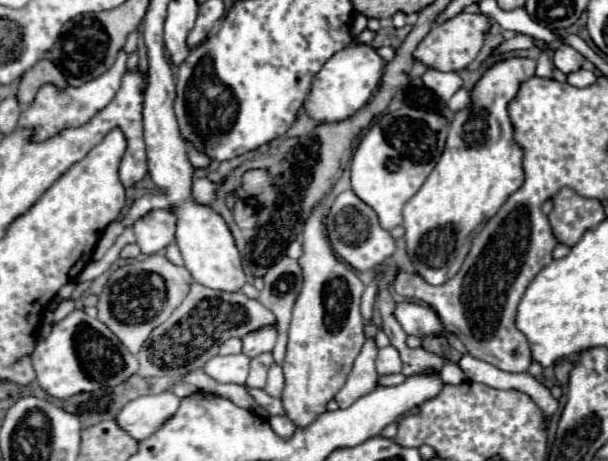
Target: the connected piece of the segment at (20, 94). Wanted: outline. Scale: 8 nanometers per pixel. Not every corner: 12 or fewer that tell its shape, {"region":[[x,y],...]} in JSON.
{"region":[[51,61],[35,63],[21,77],[17,99],[23,107],[35,101],[39,87],[67,87]]}

